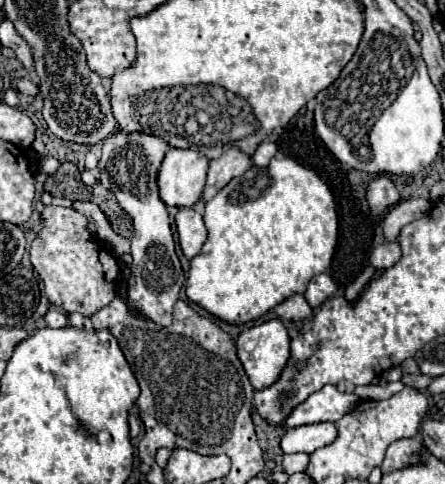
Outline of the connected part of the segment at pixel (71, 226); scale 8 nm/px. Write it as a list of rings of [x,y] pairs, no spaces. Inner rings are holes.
[[[45,206],[41,214],[41,232],[31,244],[31,264],[45,284],[45,294],[51,304],[67,314],[81,312],[91,316],[95,310],[107,306],[117,296],[121,268],[117,260],[105,252],[87,230],[87,218],[73,208]]]

